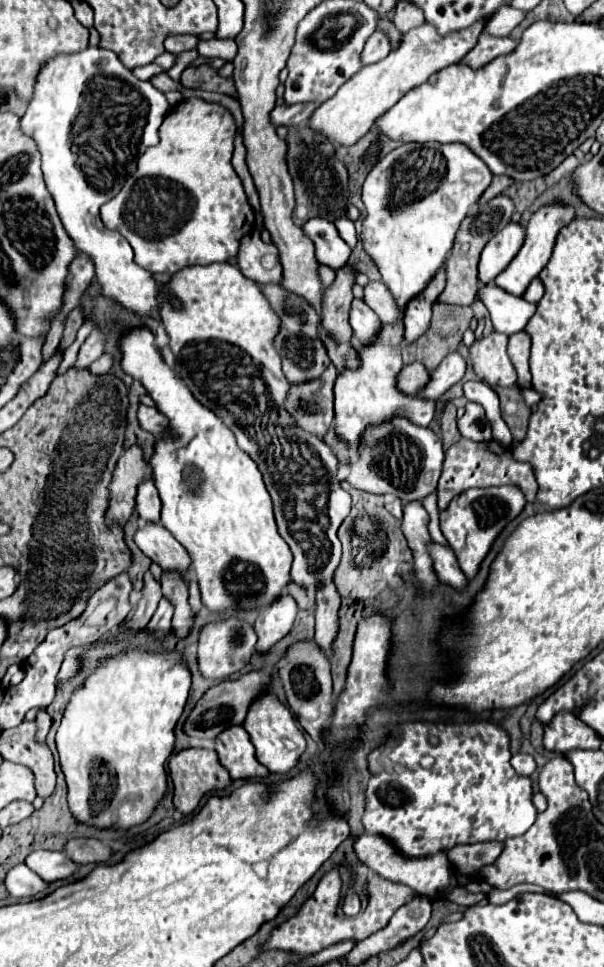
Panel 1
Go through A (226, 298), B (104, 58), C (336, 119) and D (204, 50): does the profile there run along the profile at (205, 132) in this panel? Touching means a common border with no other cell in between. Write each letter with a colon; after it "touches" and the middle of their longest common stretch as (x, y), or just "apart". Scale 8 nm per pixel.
A: touches (200, 265)
B: touches (120, 190)
C: apart
D: apart

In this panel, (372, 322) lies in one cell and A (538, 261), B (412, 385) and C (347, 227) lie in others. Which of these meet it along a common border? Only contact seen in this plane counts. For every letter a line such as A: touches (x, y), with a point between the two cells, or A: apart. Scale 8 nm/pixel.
A: apart
B: apart
C: apart

